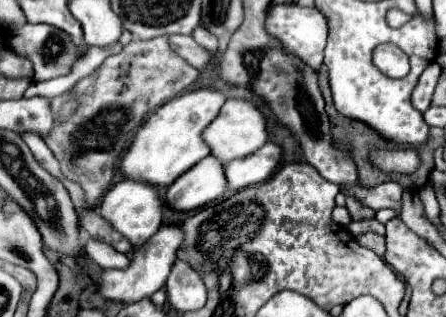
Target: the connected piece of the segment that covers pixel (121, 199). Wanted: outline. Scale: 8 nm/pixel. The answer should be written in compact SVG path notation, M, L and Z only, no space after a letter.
M121 181L121 183L115 183L103 197L103 203L99 207L99 213L111 221L111 225L121 233L125 235L131 245L137 249L141 247L143 243L149 241L149 237L153 233L157 233L157 229L161 227L161 221L163 221L163 209L165 209L165 203L161 199L161 193L157 187L151 187L149 183L143 183L143 181Z

